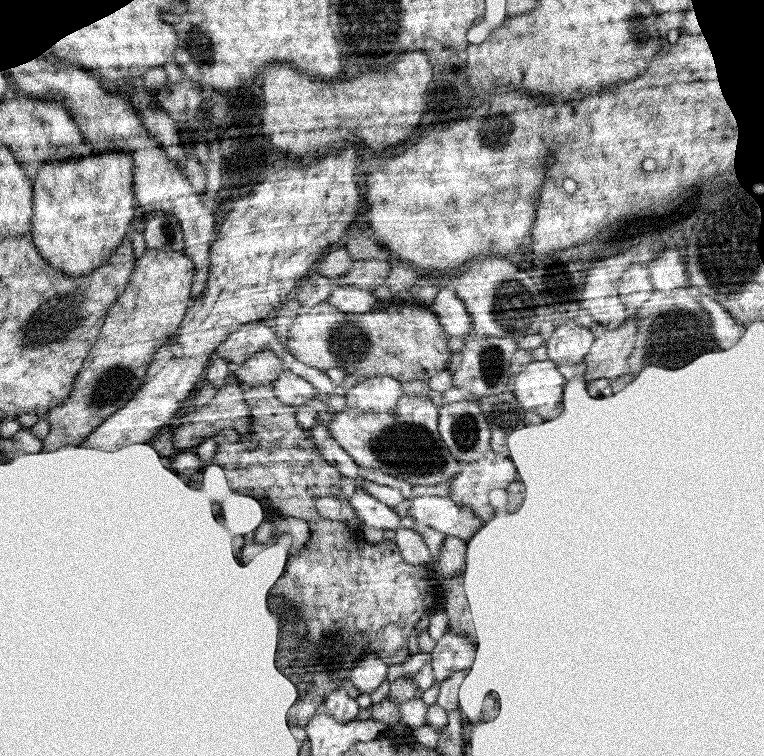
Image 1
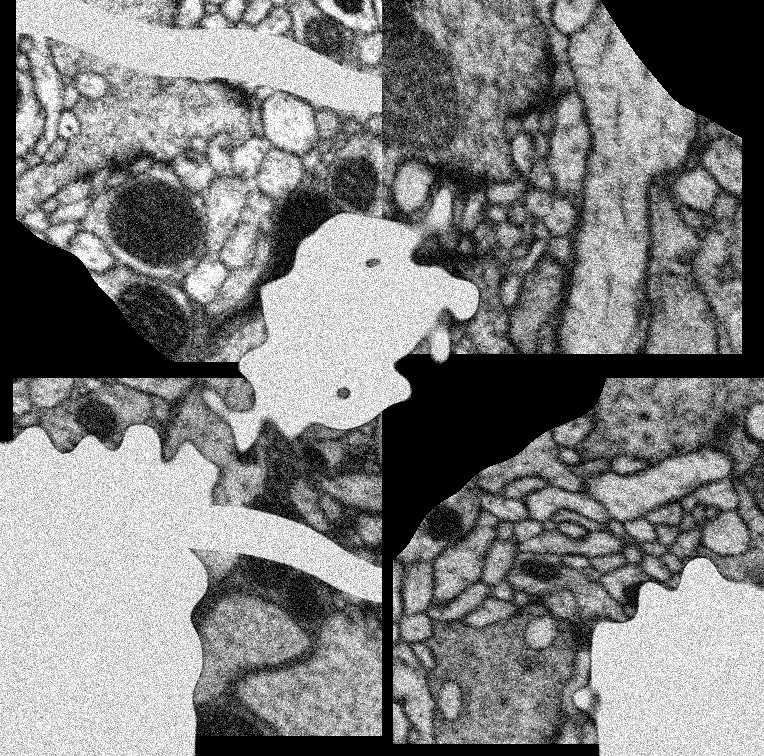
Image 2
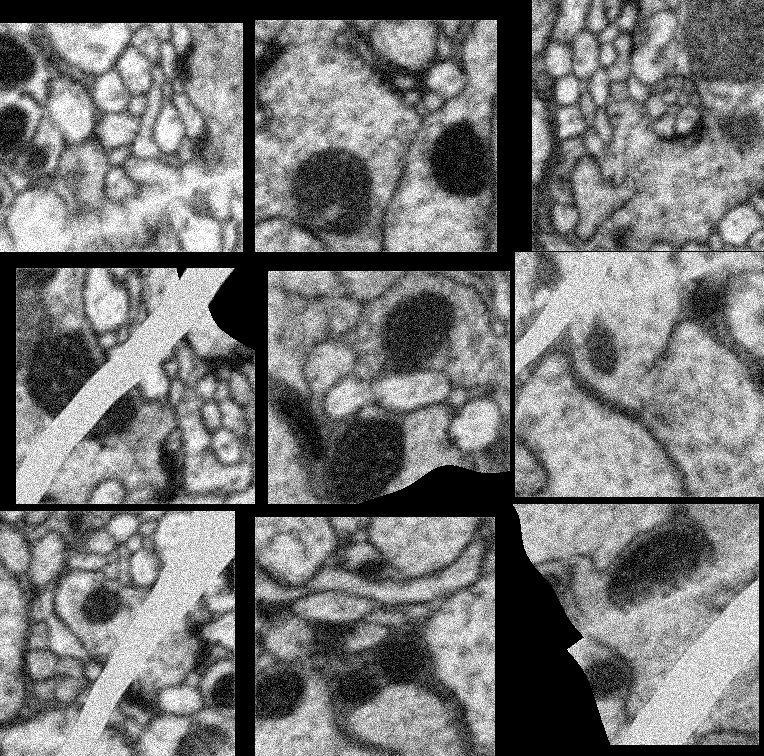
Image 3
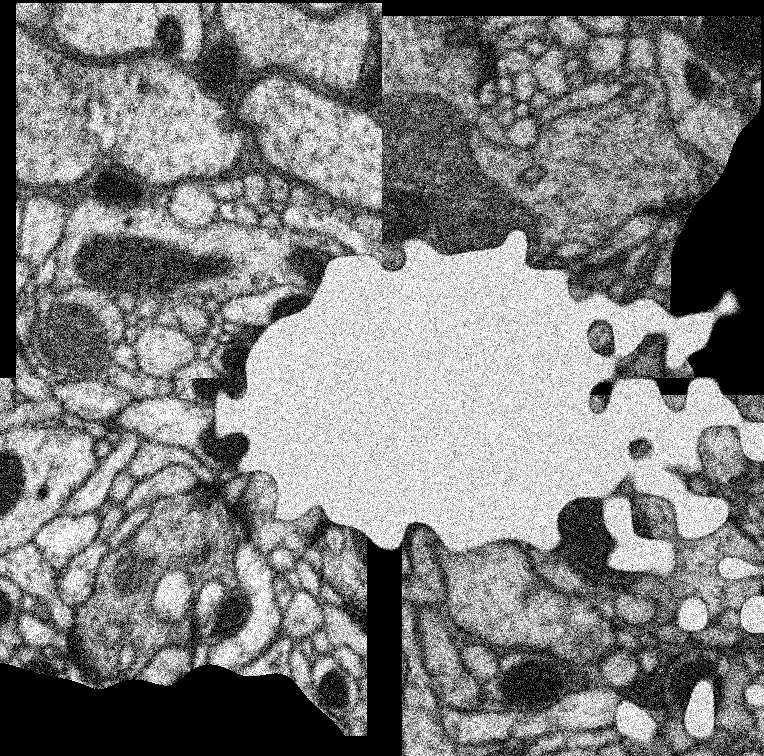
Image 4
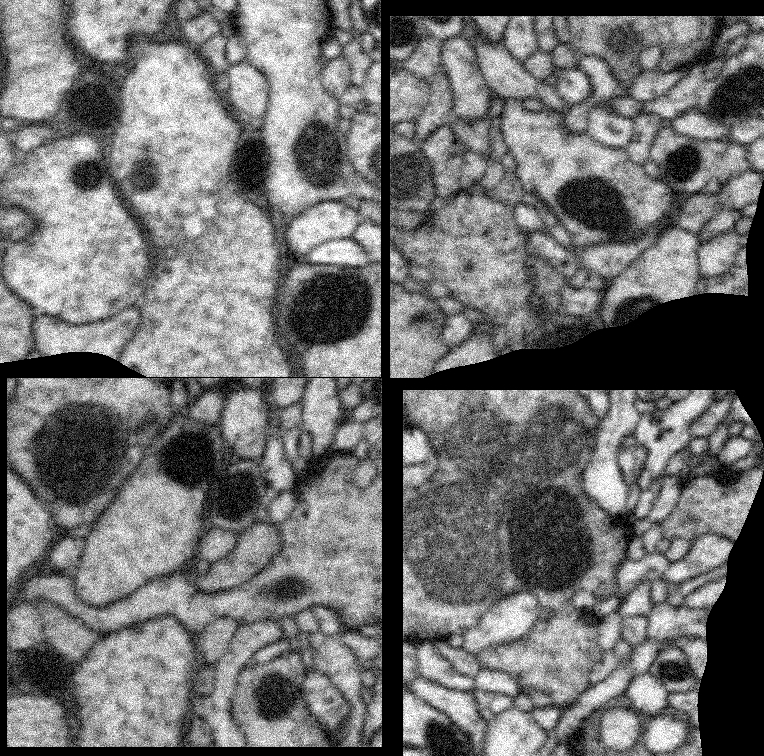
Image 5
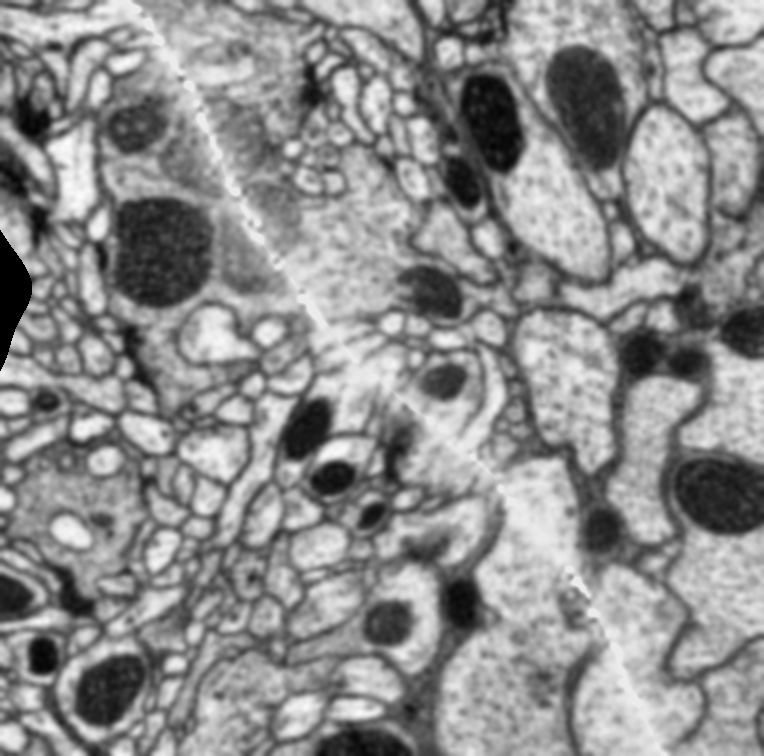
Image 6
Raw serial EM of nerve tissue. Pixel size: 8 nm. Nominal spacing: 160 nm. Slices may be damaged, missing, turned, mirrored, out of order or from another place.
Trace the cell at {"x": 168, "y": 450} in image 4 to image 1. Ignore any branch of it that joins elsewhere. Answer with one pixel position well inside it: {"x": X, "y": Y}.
{"x": 514, "y": 501}

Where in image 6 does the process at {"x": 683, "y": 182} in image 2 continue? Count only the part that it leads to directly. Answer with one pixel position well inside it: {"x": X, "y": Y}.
{"x": 449, "y": 50}

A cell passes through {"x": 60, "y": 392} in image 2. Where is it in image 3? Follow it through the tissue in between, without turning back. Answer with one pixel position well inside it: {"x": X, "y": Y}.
{"x": 143, "y": 568}

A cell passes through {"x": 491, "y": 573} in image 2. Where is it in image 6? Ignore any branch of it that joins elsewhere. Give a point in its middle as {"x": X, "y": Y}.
{"x": 11, "y": 403}

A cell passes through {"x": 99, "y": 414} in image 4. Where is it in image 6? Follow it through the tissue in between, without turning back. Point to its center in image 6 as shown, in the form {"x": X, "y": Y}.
{"x": 264, "y": 516}

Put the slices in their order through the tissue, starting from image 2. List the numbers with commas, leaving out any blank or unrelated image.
2, 1, 3, 6, 5, 4

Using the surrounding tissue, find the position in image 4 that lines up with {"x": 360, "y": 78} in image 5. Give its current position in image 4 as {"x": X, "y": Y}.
{"x": 175, "y": 322}

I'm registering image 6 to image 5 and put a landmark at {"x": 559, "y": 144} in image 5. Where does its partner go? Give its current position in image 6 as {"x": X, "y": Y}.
{"x": 157, "y": 614}

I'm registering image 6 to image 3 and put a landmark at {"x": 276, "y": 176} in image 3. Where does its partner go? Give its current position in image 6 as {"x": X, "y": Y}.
{"x": 618, "y": 51}

